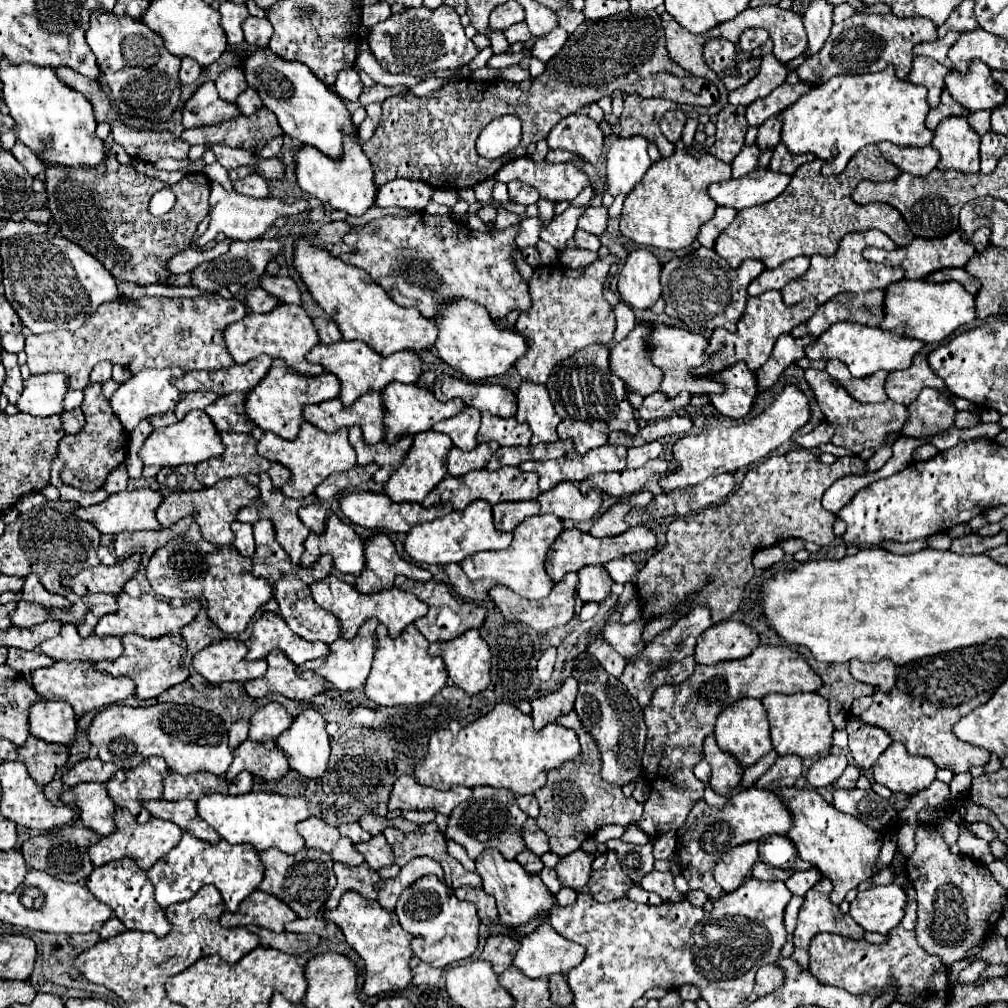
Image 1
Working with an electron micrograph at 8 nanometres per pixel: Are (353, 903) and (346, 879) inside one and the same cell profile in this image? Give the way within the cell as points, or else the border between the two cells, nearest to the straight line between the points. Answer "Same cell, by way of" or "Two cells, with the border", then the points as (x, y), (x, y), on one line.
Two cells, with the border (323, 915), (327, 910), (337, 908), (340, 899), (348, 891), (355, 890), (355, 892), (358, 892), (365, 898), (376, 899)

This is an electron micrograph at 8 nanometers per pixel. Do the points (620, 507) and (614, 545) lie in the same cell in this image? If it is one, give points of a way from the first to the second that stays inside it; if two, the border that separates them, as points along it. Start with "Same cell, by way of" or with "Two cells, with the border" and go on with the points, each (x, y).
Two cells, with the border (588, 531), (591, 536), (606, 538), (618, 536), (630, 527)

